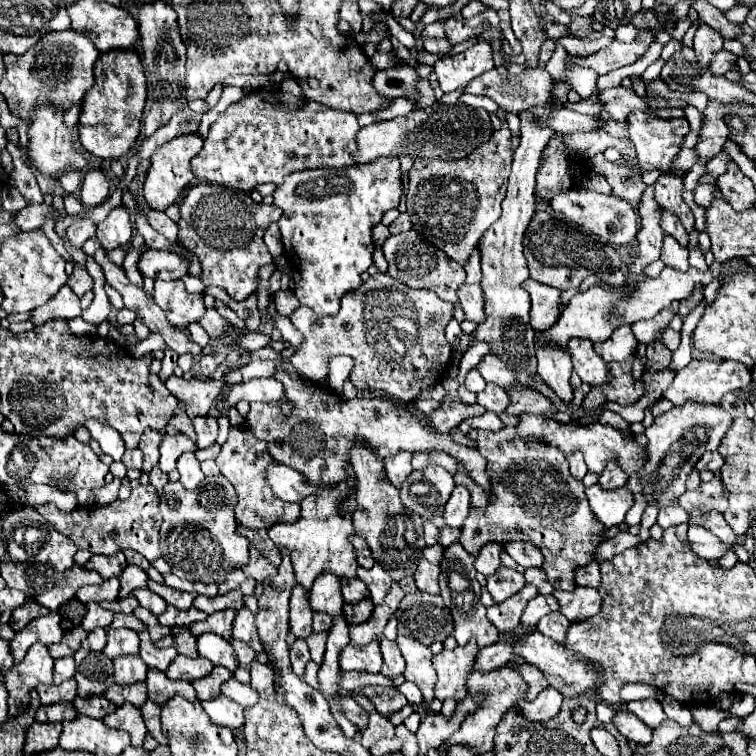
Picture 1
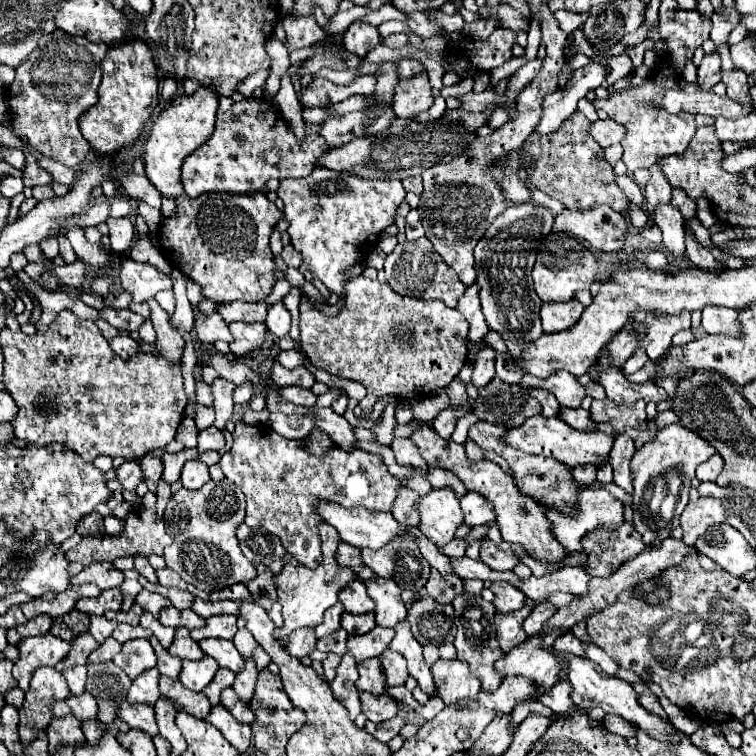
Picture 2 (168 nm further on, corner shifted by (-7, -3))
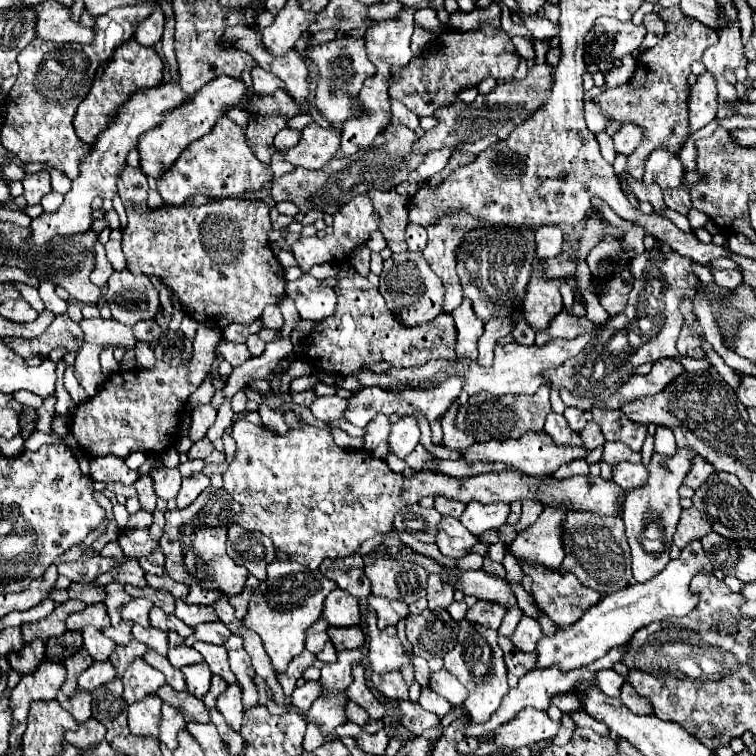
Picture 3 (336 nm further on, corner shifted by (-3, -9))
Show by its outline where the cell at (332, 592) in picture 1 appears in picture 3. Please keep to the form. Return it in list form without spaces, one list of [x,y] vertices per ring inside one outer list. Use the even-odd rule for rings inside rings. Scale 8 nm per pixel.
[[[317,621],[317,623],[313,623],[307,631],[305,631],[305,649],[307,651],[311,651],[311,653],[319,653],[321,649],[323,649],[323,645],[329,641],[329,637],[327,637],[327,623],[323,623],[323,621]]]

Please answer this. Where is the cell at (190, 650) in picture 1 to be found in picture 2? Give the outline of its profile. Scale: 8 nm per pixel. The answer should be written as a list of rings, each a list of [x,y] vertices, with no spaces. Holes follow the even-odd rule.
[[[179,627],[175,633],[175,639],[169,647],[169,653],[179,657],[179,659],[203,659],[205,653],[201,651],[199,643],[191,639],[187,627]]]

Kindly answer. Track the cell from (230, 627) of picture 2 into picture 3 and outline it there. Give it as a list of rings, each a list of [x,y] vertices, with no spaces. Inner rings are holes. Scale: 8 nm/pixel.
[[[215,621],[215,623],[203,623],[199,627],[195,627],[195,633],[191,637],[185,639],[187,645],[193,645],[195,641],[205,641],[205,643],[213,643],[213,645],[223,645],[229,639],[229,631],[227,627],[223,627],[223,623]]]

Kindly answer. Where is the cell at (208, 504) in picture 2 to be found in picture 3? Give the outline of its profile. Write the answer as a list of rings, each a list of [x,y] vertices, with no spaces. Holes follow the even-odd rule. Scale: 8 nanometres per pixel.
[[[207,487],[191,507],[165,511],[165,529],[161,537],[161,545],[167,559],[175,563],[165,563],[165,571],[171,579],[185,583],[185,585],[201,585],[203,589],[221,591],[225,597],[233,597],[241,593],[245,587],[245,579],[249,571],[233,563],[233,559],[225,553],[225,539],[227,539],[227,525],[233,523],[233,517],[239,513],[239,503],[225,493],[225,489]]]

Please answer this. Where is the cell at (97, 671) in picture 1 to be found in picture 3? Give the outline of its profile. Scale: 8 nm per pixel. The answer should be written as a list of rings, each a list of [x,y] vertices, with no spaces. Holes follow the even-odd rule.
[[[115,679],[107,687],[99,687],[91,693],[93,697],[93,719],[107,727],[107,741],[113,737],[129,735],[127,727],[127,701],[123,699],[123,683]]]

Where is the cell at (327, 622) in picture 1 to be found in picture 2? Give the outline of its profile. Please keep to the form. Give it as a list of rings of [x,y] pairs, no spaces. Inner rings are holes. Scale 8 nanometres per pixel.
[[[339,627],[335,633],[319,639],[317,649],[319,651],[333,651],[337,655],[343,655],[347,651],[347,631]]]

